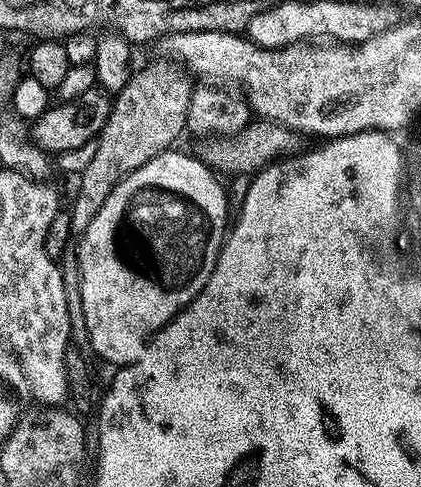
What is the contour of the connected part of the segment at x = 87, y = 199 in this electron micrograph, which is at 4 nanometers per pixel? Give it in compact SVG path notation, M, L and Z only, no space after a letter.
M161 62L155 63L154 66L145 66L141 71L138 69L132 75L128 84L115 94L109 107L107 124L103 124L101 133L96 137L98 147L95 156L79 174L81 183L78 184L77 195L73 198L74 211L72 210L72 213L74 215L85 214L84 216L92 216L95 212L99 212L99 208L103 208L103 200L107 200L107 196L111 196L113 189L128 174L135 172L155 156L165 153L176 143L173 141L180 136L181 130L186 129L187 108L194 92L194 87L189 86L187 79L181 78L182 71L178 70L172 70L171 67L164 66Z

